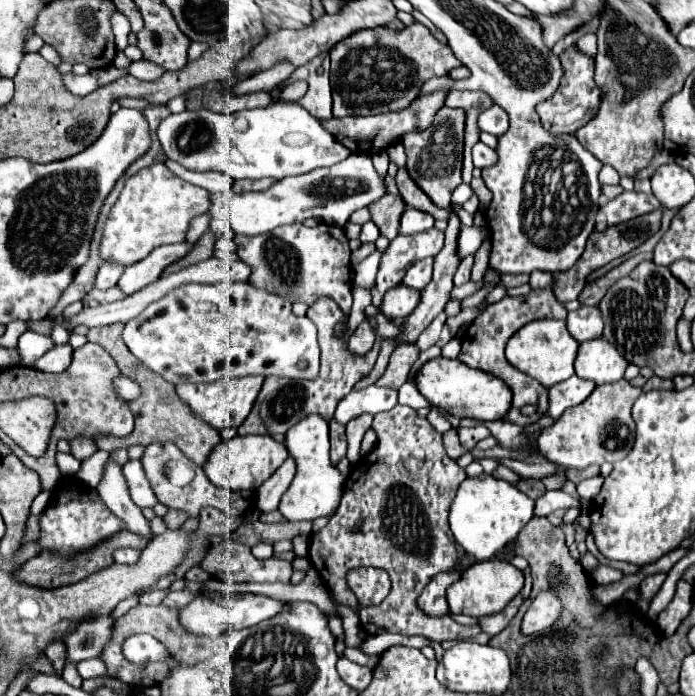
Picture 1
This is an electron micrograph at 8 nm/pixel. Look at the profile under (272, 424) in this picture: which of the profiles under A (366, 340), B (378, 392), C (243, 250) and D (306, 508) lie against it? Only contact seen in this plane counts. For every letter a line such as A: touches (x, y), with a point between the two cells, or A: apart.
A: touches (362, 354)
B: touches (339, 401)
C: touches (334, 301)
D: touches (305, 417)

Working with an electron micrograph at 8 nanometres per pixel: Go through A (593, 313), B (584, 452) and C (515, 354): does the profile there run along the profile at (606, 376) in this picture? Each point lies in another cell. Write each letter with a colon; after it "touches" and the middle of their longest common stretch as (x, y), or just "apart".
A: touches (591, 339)
B: touches (609, 383)
C: touches (575, 359)

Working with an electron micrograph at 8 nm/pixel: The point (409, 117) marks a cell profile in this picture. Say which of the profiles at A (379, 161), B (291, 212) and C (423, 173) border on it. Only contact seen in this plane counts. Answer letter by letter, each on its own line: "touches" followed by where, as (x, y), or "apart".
A: touches (379, 152)
B: touches (361, 153)
C: touches (426, 128)

